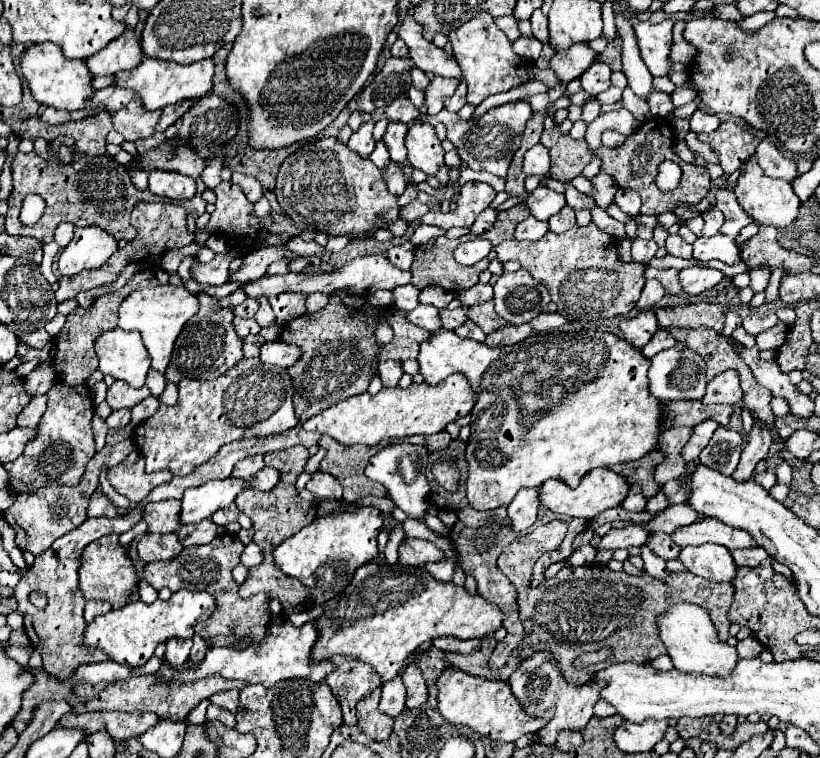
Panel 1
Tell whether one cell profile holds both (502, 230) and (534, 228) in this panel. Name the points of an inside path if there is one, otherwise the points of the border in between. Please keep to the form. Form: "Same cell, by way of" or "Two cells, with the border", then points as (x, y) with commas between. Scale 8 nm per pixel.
Two cells, with the border (514, 238), (514, 231), (516, 230), (518, 223), (524, 221), (524, 219), (526, 219), (526, 217), (529, 217), (531, 214)

